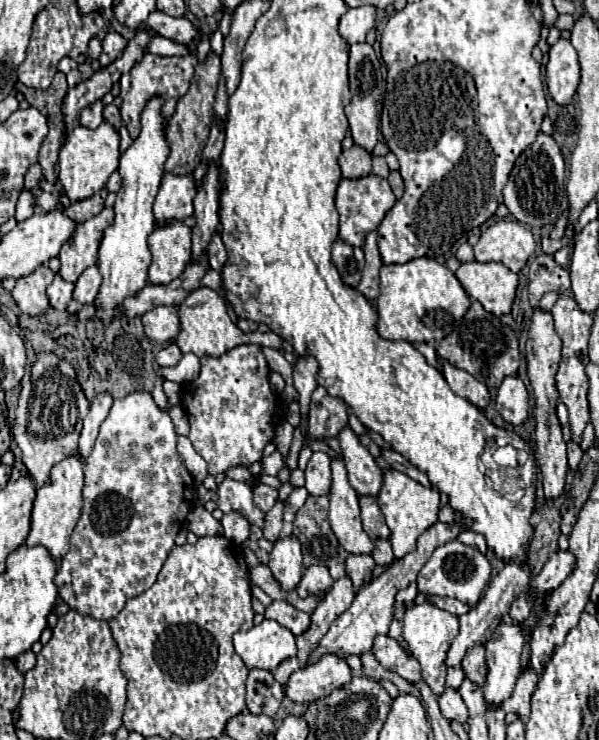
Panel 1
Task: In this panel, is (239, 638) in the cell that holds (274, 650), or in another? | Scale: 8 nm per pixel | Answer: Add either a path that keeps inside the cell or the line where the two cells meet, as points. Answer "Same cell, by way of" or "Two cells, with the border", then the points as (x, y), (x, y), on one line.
Same cell, by way of (256, 647)

